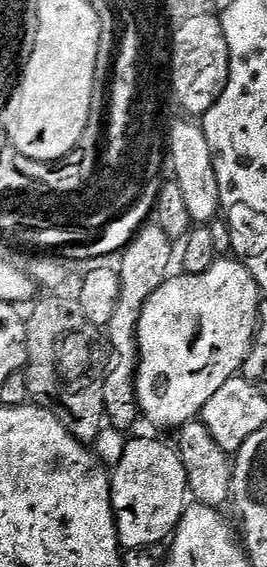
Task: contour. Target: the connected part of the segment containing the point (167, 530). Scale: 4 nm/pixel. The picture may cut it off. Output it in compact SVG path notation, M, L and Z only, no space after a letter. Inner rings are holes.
M160 441L128 444L111 478L111 503L121 548L155 548L175 532L188 506L188 478L179 452Z

